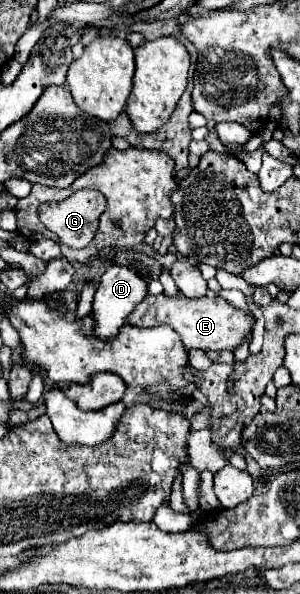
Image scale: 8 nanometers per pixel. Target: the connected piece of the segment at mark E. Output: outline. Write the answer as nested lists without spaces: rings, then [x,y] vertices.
[[[146,295],[146,299],[138,305],[138,309],[130,315],[128,323],[136,327],[156,327],[162,323],[168,323],[182,339],[186,349],[214,349],[214,351],[234,351],[252,331],[252,325],[256,323],[256,317],[252,313],[246,313],[234,305],[230,305],[222,297],[202,297],[202,299],[186,299],[176,297],[168,299],[164,295]]]

